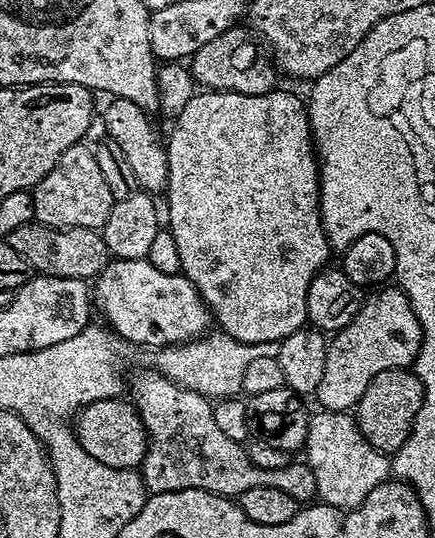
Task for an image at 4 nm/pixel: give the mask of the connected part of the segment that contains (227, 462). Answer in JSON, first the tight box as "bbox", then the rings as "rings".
{"bbox":[130,374,316,504],"rings":[[[139,374],[130,379],[130,401],[141,416],[147,429],[147,451],[143,457],[141,475],[143,485],[151,494],[161,492],[177,492],[178,490],[204,490],[210,494],[222,494],[224,498],[238,499],[239,495],[249,492],[249,488],[278,488],[287,492],[293,500],[307,504],[316,497],[313,472],[307,467],[306,461],[292,460],[285,468],[257,468],[253,460],[249,460],[244,443],[229,440],[221,428],[217,428],[217,420],[213,420],[213,406],[206,398],[184,386],[178,386],[172,378],[165,374]]]}

